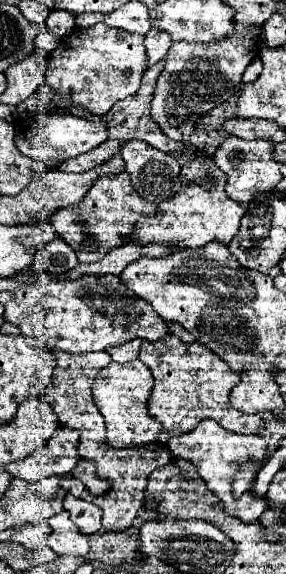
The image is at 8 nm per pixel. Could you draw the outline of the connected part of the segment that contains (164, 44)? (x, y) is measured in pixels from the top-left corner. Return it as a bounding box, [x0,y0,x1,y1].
[146,29,172,65]

